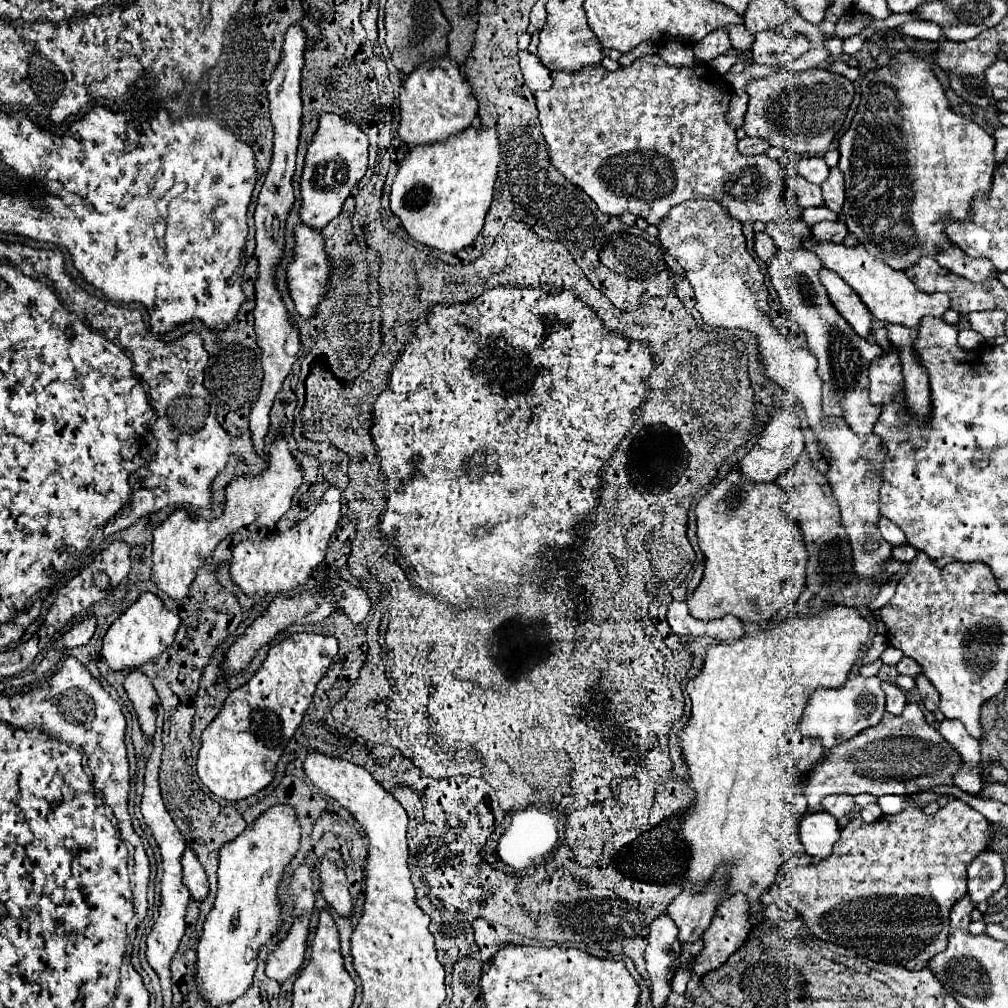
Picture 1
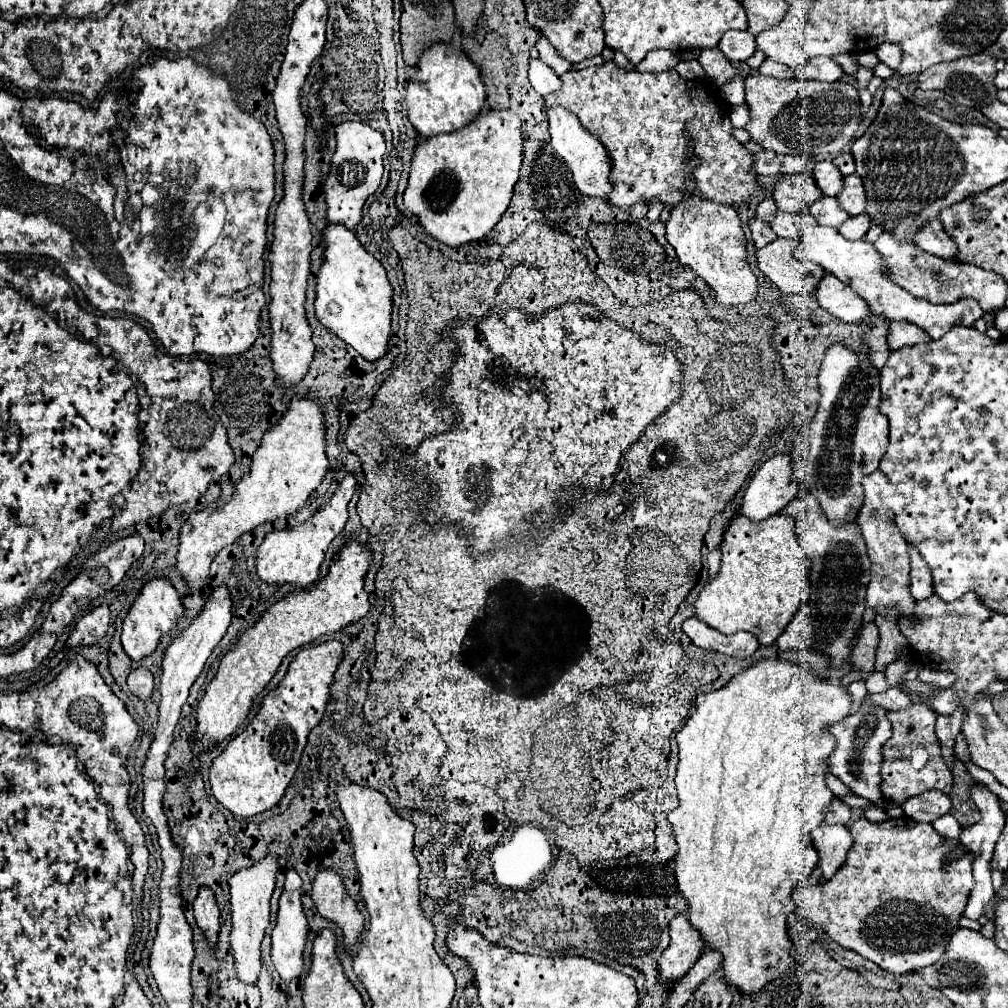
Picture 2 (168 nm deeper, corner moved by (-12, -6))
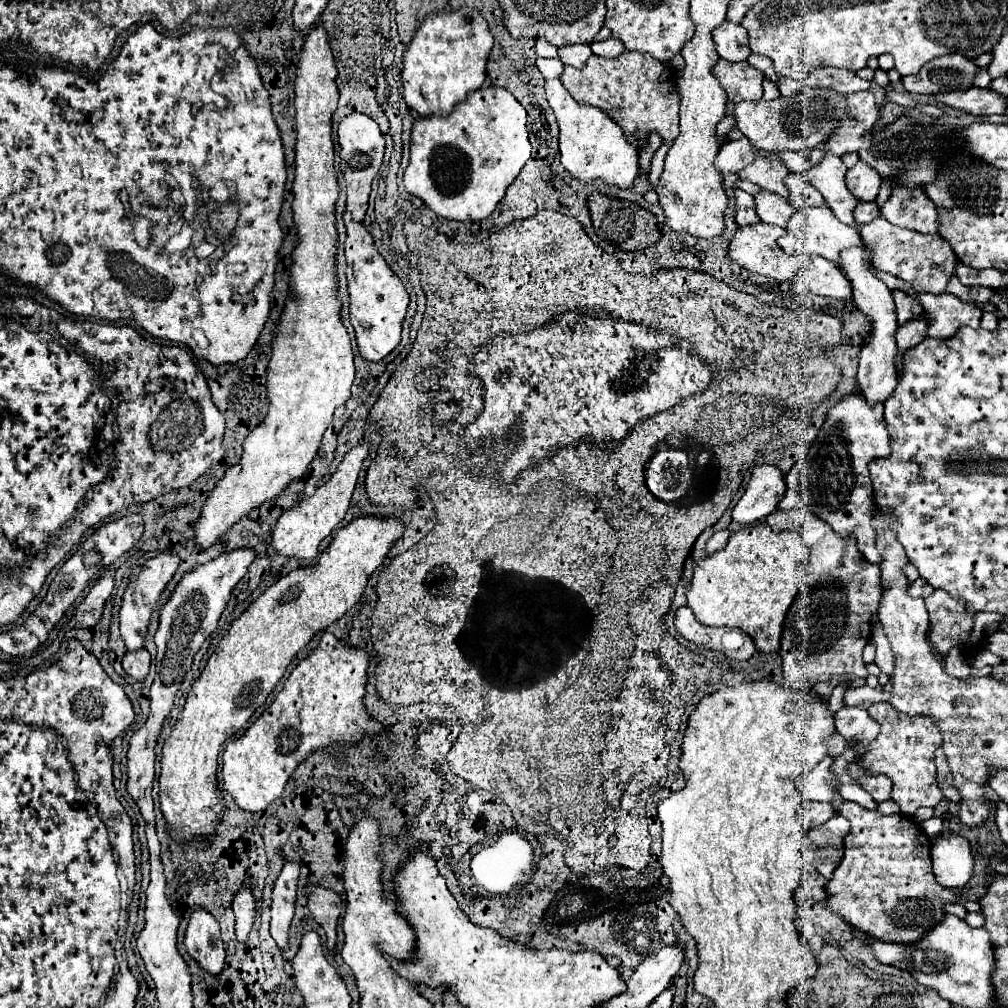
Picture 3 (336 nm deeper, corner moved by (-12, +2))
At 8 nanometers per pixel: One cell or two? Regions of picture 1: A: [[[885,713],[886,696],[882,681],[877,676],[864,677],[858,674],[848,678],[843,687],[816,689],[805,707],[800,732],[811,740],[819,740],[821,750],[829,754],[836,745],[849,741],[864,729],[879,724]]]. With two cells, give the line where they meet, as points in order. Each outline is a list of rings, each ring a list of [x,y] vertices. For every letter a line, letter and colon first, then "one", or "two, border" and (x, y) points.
A: one

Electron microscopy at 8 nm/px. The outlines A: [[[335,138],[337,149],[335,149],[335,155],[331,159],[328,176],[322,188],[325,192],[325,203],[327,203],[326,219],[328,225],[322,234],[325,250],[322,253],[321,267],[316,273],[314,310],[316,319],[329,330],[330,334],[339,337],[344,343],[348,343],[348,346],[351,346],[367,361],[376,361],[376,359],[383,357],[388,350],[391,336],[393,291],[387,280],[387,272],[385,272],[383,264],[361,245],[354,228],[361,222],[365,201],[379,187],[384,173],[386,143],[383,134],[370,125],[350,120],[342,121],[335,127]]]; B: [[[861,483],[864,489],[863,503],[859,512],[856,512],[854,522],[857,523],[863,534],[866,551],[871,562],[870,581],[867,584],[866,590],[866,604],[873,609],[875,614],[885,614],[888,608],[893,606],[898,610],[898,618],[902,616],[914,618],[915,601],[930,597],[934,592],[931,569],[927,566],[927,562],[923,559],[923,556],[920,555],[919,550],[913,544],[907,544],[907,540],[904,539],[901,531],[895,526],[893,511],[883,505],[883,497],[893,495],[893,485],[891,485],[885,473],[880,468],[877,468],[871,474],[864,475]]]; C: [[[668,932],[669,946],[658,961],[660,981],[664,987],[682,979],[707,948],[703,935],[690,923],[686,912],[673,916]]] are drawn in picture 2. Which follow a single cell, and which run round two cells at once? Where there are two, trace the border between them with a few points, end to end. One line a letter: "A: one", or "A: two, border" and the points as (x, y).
A: two, border (328, 224), (341, 223), (353, 230)
B: two, border (907, 544), (906, 550), (910, 566), (908, 591), (915, 600)
C: one

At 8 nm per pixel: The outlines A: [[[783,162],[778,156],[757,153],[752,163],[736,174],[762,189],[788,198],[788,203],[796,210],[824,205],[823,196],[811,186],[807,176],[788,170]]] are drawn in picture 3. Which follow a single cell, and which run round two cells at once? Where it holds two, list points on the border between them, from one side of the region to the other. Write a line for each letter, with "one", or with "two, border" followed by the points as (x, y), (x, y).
A: two, border (788, 171), (783, 175), (783, 184), (786, 187), (788, 197)

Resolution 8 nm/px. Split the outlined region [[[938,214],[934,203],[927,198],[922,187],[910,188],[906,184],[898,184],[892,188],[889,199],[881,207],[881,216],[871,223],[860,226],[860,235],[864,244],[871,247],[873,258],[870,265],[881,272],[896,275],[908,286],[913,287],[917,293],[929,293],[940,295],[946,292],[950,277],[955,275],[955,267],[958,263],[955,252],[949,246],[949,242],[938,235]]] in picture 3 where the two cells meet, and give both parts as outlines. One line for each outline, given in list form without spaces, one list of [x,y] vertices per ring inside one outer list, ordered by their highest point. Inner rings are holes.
[[[898,184],[881,207],[881,216],[893,225],[927,235],[938,234],[938,214],[934,203],[922,187]]]
[[[882,216],[871,223],[861,225],[860,235],[864,244],[871,247],[873,251],[870,265],[881,272],[896,275],[919,294],[940,295],[946,292],[950,277],[956,274],[957,257],[949,242],[941,235],[927,235],[912,229],[897,227]]]

